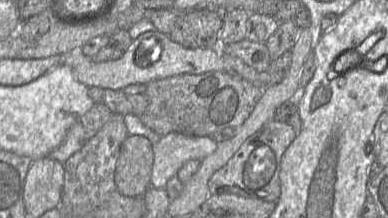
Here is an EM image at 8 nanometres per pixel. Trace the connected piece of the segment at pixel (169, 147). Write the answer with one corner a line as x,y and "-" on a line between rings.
171,132
160,138
153,147
154,163
150,187
165,189
170,178
190,160
201,161
212,154
217,143
210,137

